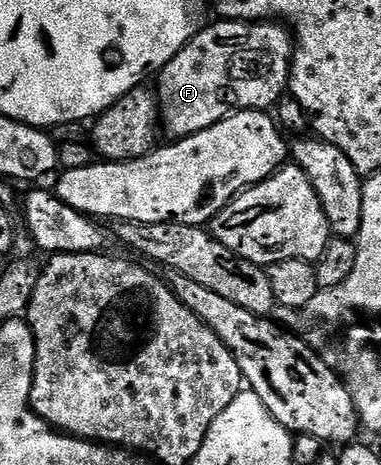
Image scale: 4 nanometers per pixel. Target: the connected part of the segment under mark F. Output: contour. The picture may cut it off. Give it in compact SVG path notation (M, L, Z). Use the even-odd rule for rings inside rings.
M216 20L214 23L208 24L199 30L198 35L187 44L180 53L173 55L173 59L169 64L160 69L157 74L159 80L159 89L157 88L157 113L161 118L161 129L171 136L171 139L182 139L192 137L195 133L205 131L210 125L216 125L218 121L225 117L230 117L232 113L240 109L261 109L270 110L270 105L275 105L282 99L283 93L288 92L289 82L291 80L291 58L293 56L293 37L290 32L282 24L279 23L252 23L249 21L224 21Z

